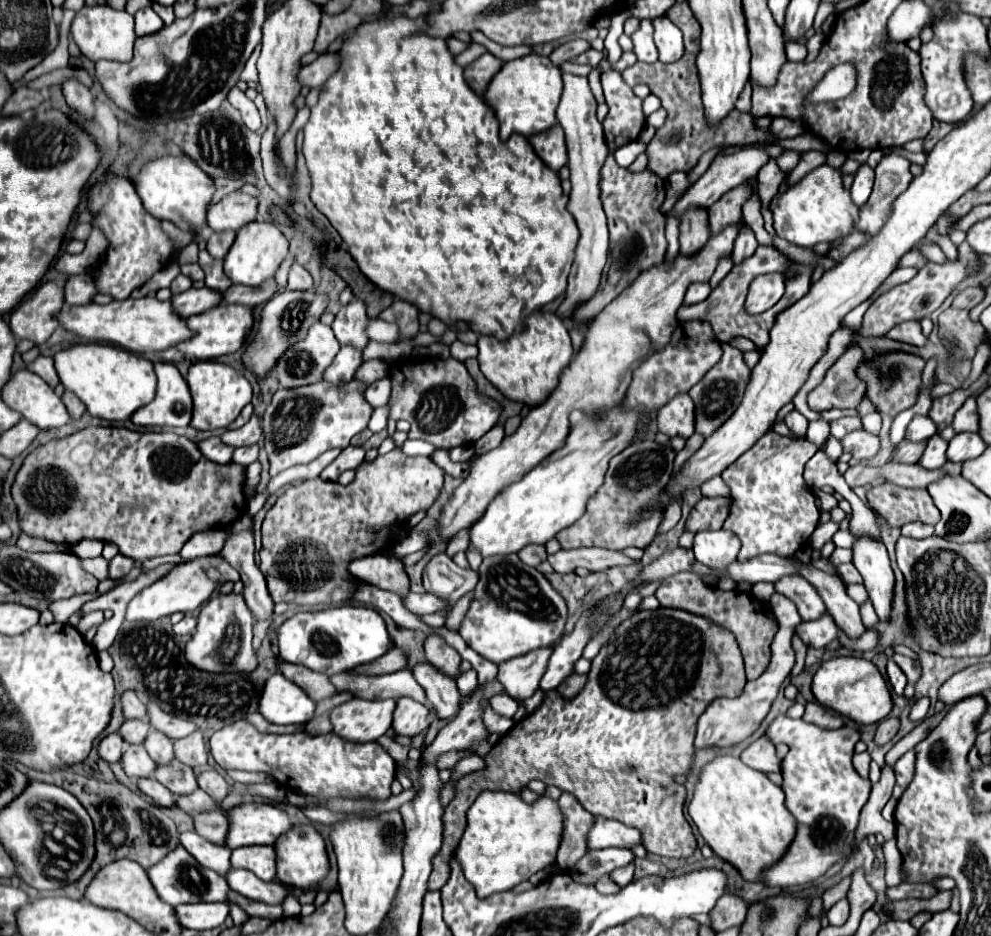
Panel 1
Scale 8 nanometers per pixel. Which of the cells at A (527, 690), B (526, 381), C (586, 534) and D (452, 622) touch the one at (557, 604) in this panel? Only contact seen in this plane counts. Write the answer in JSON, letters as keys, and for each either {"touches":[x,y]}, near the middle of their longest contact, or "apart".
{"A":{"touches":[525,653]},"B":"apart","C":"apart","D":{"touches":[466,610]}}

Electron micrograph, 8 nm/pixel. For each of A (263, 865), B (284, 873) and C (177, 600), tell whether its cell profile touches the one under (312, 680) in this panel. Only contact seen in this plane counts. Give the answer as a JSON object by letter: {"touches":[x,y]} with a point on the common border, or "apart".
{"A":"apart","B":"apart","C":"apart"}

